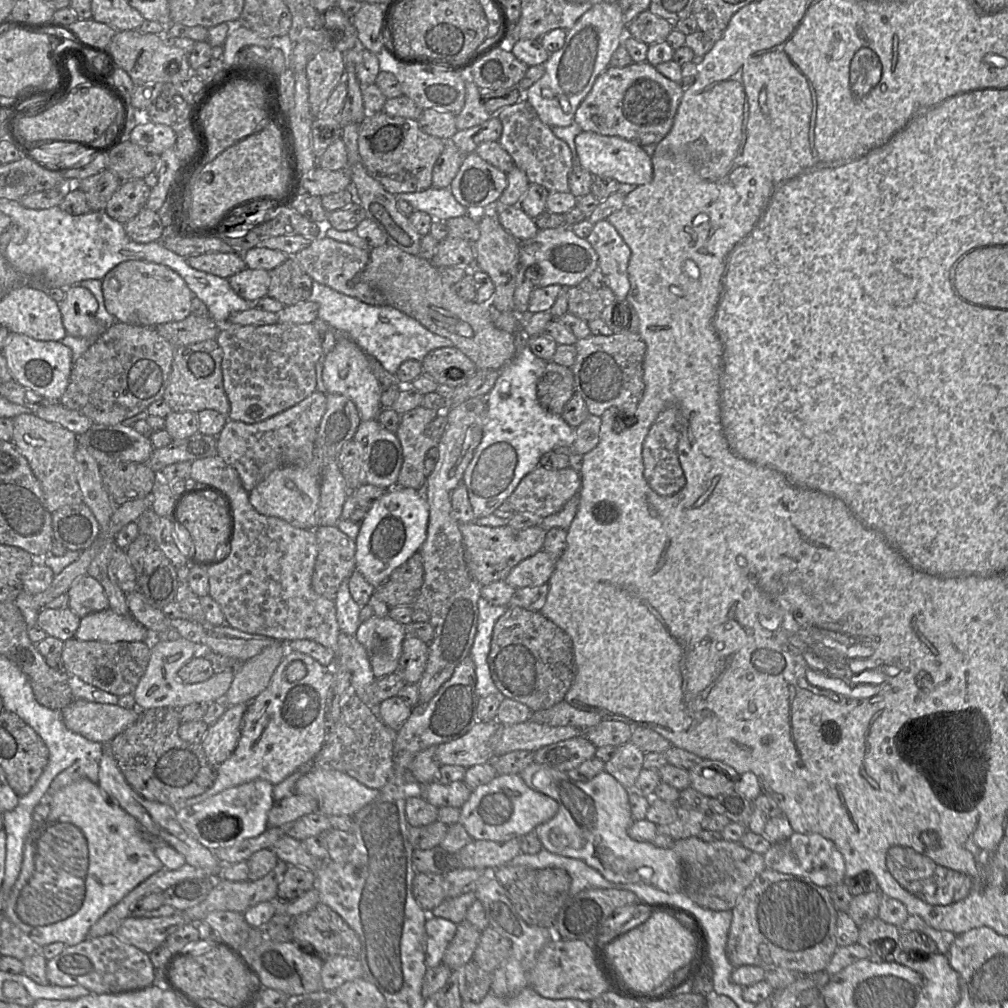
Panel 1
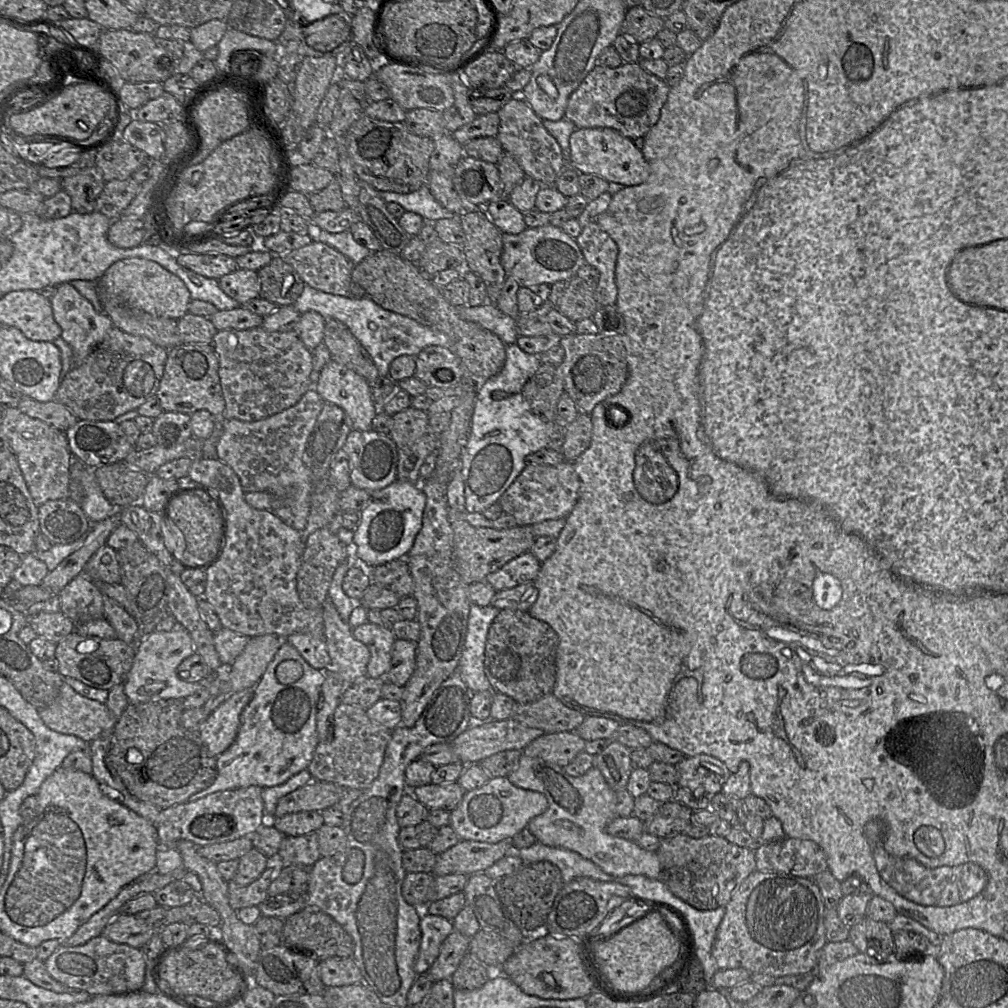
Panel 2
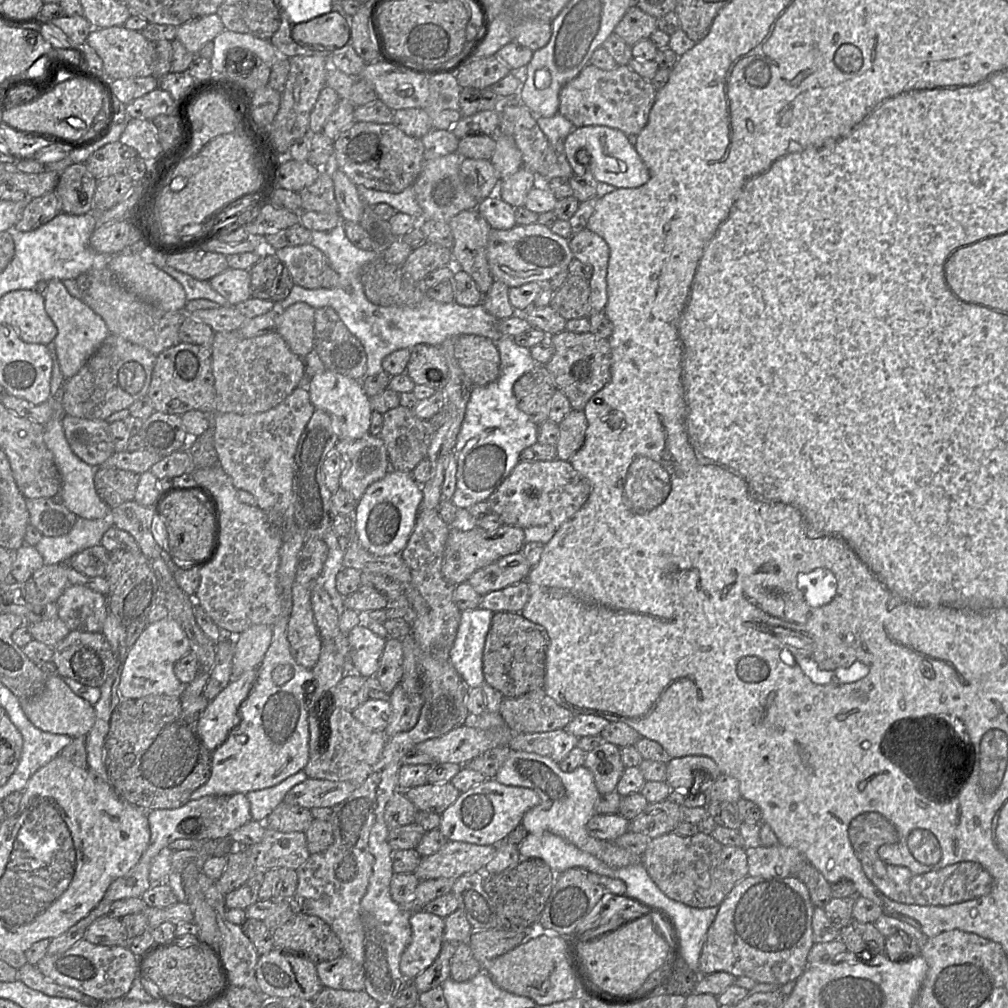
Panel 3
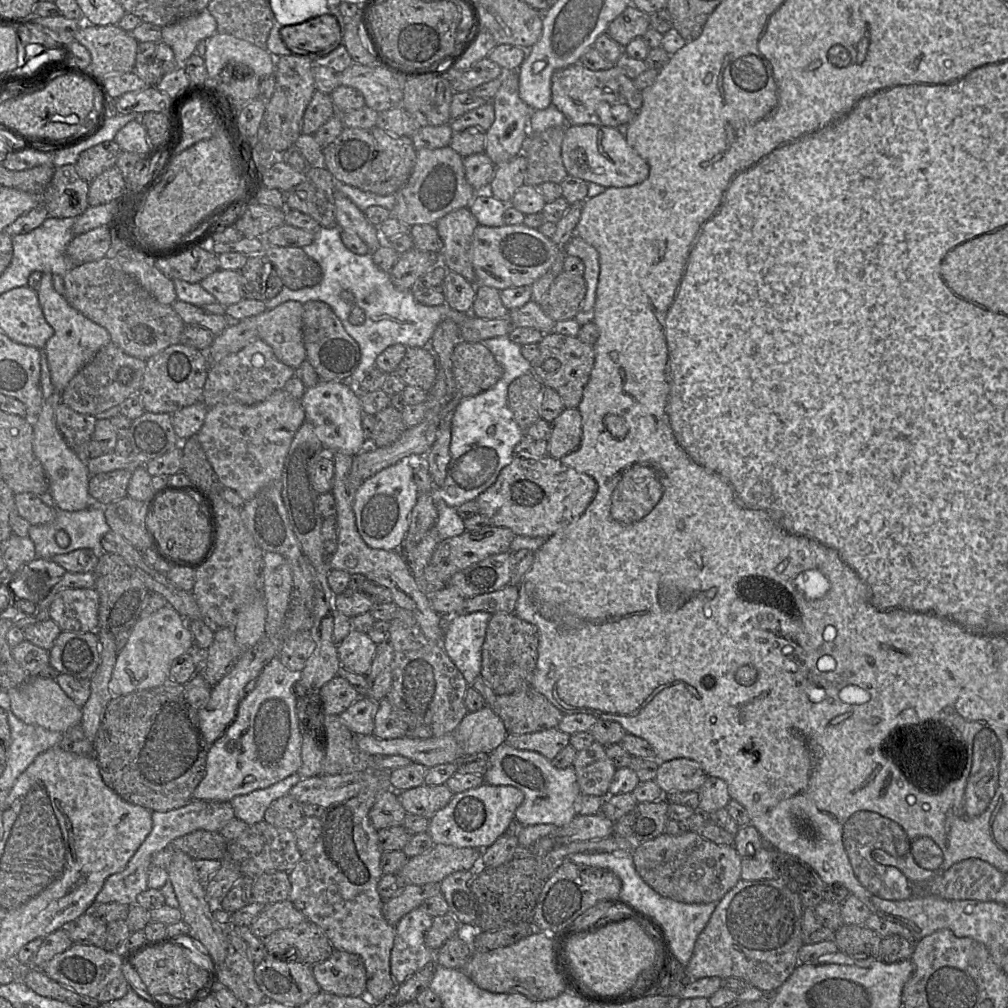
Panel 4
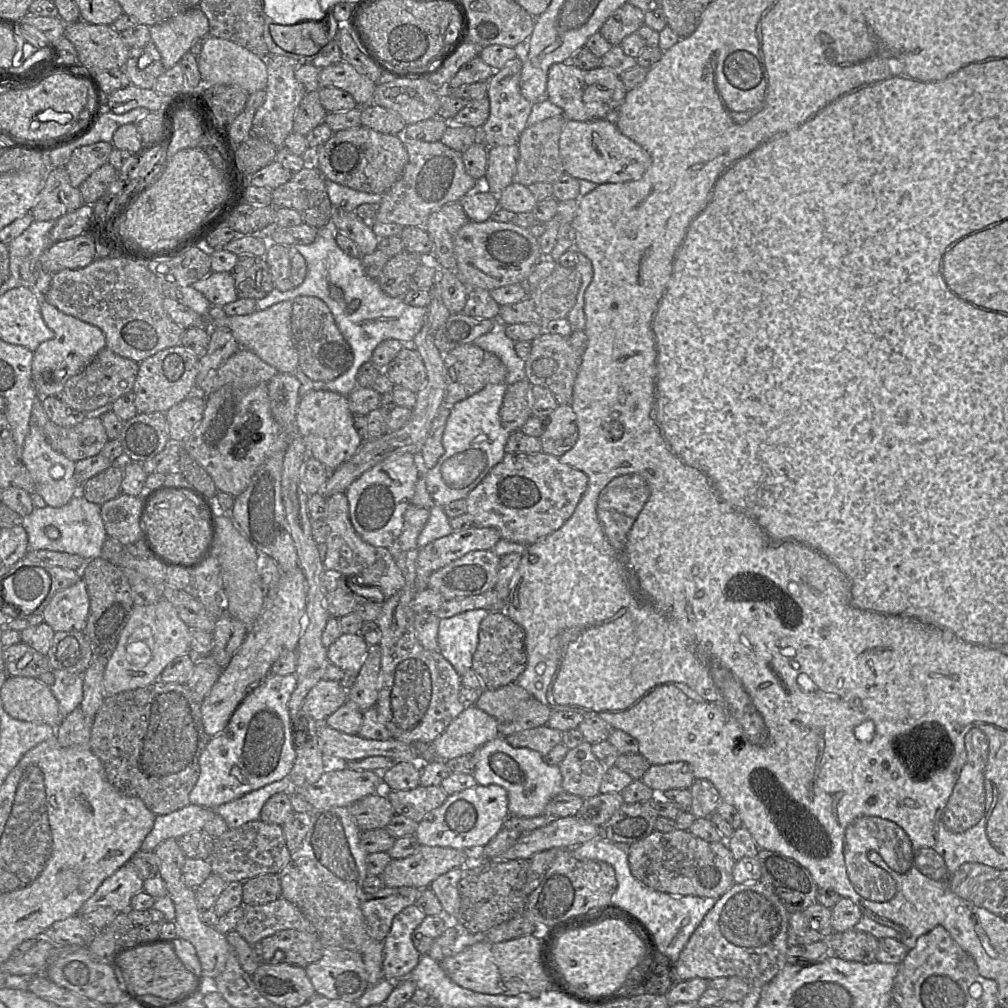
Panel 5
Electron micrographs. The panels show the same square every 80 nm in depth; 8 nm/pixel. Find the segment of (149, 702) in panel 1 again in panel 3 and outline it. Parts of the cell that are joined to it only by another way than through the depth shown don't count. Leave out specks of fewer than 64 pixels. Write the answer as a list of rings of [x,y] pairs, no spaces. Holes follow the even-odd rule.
[[[171,617],[149,623],[135,643],[128,649],[120,668],[118,692],[122,699],[136,699],[148,695],[181,696],[185,684],[177,679],[174,664],[191,652],[189,639]]]

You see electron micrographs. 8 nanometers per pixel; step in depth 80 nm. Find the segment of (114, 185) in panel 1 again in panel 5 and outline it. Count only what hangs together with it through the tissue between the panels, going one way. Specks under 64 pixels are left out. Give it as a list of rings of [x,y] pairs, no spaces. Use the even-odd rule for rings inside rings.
[[[52,167],[29,213],[34,221],[56,221],[83,204],[80,190],[72,186],[65,167]]]

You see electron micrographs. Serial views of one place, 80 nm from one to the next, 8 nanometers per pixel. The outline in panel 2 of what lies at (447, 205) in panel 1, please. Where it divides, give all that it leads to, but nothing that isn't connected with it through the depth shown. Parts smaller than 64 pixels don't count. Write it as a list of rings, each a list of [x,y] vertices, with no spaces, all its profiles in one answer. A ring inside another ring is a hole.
[[[425,184],[418,190],[410,193],[396,193],[390,191],[377,191],[386,203],[395,202],[401,205],[406,211],[420,215],[426,222],[434,222],[439,219],[459,217],[443,207],[431,194]]]

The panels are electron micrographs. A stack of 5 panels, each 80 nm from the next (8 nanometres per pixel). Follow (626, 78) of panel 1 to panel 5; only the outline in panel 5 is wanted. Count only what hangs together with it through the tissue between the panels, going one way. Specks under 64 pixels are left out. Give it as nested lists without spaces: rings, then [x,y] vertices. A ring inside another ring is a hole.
[[[569,61],[554,63],[548,70],[547,98],[563,110],[567,120],[591,121],[614,115],[627,91],[619,75],[606,67],[583,70]]]

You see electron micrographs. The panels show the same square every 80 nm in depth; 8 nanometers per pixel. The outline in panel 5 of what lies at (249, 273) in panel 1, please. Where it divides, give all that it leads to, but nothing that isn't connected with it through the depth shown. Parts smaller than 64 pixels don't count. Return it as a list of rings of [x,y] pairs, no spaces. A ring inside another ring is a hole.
[[[211,272],[191,286],[202,293],[211,305],[222,307],[238,299],[231,272]]]

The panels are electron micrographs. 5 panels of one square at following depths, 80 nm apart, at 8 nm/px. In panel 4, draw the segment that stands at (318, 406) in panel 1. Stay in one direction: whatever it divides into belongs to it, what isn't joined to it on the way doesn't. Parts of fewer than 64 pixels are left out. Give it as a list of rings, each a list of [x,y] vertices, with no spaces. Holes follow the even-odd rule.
[[[284,390],[275,391],[254,405],[239,403],[218,404],[207,410],[204,423],[196,434],[206,457],[224,488],[234,490],[244,501],[252,499],[263,487],[281,481],[285,458],[298,428],[305,421],[300,400]]]

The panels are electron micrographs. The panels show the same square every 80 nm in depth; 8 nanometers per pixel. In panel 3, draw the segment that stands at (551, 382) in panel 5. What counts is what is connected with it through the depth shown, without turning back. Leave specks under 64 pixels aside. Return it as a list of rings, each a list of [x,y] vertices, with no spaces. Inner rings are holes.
[[[563,331],[549,336],[554,355],[545,365],[558,391],[569,400],[571,408],[583,411],[587,402],[611,379],[612,351],[608,339],[592,333],[575,334]]]

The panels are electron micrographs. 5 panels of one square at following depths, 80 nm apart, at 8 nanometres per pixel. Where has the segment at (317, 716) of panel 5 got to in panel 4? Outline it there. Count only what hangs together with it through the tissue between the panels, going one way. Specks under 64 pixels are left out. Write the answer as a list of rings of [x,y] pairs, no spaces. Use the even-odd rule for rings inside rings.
[[[335,676],[321,687],[319,697],[319,714],[339,715],[361,696],[346,679]]]

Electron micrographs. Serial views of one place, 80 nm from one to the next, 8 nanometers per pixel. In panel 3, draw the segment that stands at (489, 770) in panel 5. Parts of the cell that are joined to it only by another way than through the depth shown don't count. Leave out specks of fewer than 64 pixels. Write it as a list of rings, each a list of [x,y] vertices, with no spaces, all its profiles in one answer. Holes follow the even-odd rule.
[[[510,750],[494,779],[503,785],[532,789],[539,796],[540,804],[528,810],[521,821],[528,833],[547,831],[558,835],[612,868],[640,863],[640,856],[618,847],[612,841],[599,840],[589,835],[587,823],[595,815],[595,804],[601,798],[589,769],[581,766],[572,772],[564,772],[558,763],[548,757]]]

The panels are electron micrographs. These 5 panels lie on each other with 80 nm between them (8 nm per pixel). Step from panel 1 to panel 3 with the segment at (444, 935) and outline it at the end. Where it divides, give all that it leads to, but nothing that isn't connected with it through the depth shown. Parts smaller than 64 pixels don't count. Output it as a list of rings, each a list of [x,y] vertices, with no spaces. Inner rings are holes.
[[[425,910],[413,912],[410,917],[411,941],[400,960],[402,975],[412,981],[430,967],[443,946],[444,919]]]

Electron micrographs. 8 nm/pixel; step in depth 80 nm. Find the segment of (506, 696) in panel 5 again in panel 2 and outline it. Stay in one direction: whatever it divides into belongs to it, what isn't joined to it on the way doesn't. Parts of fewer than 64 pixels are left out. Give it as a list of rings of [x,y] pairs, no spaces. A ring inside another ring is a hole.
[[[553,694],[531,703],[517,703],[512,720],[520,724],[543,730],[546,734],[574,732],[586,716],[564,705]]]

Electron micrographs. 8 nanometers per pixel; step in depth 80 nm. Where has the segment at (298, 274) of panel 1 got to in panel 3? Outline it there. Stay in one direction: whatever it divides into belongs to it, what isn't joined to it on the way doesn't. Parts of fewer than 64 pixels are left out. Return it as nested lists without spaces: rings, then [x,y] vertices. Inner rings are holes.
[[[266,250],[268,254],[262,256],[248,271],[250,274],[251,298],[258,298],[273,303],[284,300],[290,294],[294,286],[292,277],[285,264],[274,254],[274,251]]]

